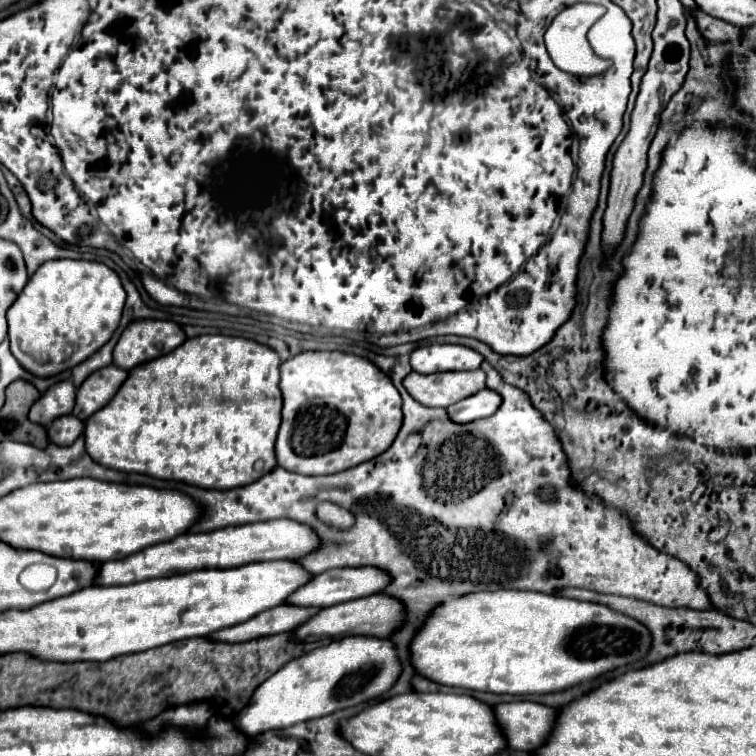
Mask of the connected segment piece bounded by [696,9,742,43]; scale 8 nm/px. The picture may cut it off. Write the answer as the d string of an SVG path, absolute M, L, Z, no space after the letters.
M700 9L696 13L696 19L698 19L698 27L700 27L702 35L708 41L724 43L724 41L740 41L742 39L742 29L736 29L720 19L712 19L712 17L704 15Z

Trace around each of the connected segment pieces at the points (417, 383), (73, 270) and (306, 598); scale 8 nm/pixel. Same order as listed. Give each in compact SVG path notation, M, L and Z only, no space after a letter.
M448 371L448 373L416 373L404 379L406 391L422 405L450 407L482 389L486 389L486 373L474 371Z
M82 259L48 261L30 277L24 291L18 295L18 299L12 303L12 307L6 313L10 351L18 359L18 363L24 363L28 371L40 377L50 377L64 369L70 369L80 361L88 359L112 337L112 333L120 323L124 301L126 301L126 291L120 283L120 277L104 263L82 261Z
M344 567L344 569L332 569L332 571L324 571L320 575L312 577L312 583L308 583L308 587L300 587L300 591L296 591L296 595L292 595L292 605L300 605L300 607L332 607L338 603L346 603L352 599L360 599L360 597L368 597L372 593L380 593L384 591L384 587L388 587L390 577L384 569L378 567Z

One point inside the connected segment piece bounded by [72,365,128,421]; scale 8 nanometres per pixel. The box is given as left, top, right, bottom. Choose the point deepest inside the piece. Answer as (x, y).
(95, 392)

